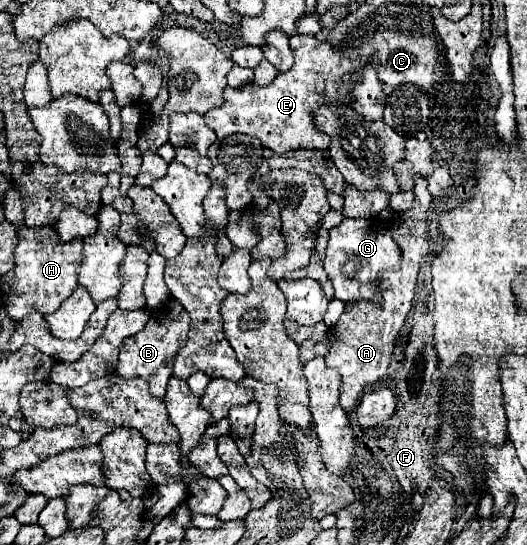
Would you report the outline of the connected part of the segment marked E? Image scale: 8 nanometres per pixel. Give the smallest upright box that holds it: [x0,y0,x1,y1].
[205,34,387,154]

